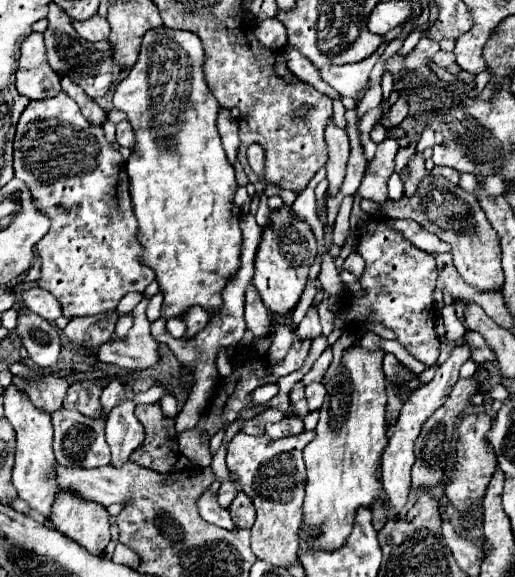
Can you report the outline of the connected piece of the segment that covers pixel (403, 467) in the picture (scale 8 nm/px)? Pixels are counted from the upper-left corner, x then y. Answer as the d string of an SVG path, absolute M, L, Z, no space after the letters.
M468 342L458 344L458 346L454 348L454 352L450 354L450 358L436 370L434 380L428 382L426 386L414 390L414 392L406 398L406 402L404 402L404 406L402 406L402 410L400 410L400 416L398 416L394 428L392 428L392 438L390 438L390 442L388 442L388 446L386 446L384 454L382 454L382 484L384 484L386 496L388 496L388 502L390 502L390 508L392 508L394 514L398 514L398 512L406 506L408 494L410 494L410 488L412 488L412 484L410 484L410 468L412 468L412 464L414 464L414 460L416 460L414 442L416 442L416 438L418 438L424 422L446 402L452 386L454 386L456 380L458 380L460 366L470 358L470 354L472 354L472 348L468 346Z

